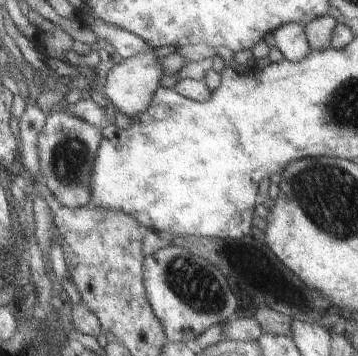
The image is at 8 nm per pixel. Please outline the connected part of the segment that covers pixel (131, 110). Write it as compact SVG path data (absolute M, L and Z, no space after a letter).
M138 53L134 57L121 60L109 70L103 91L116 111L121 111L123 115L132 118L143 113L151 105L154 93L160 86L159 79L163 74L161 60L163 59L153 53Z

